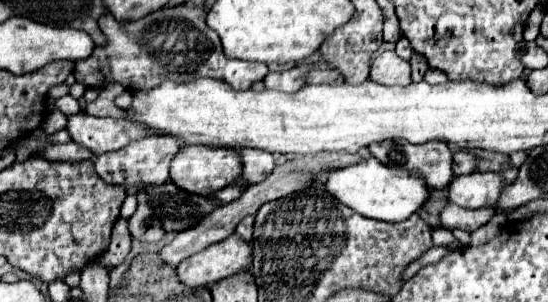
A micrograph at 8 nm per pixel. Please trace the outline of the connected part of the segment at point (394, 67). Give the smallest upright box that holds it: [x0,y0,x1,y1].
[371,52,411,86]

